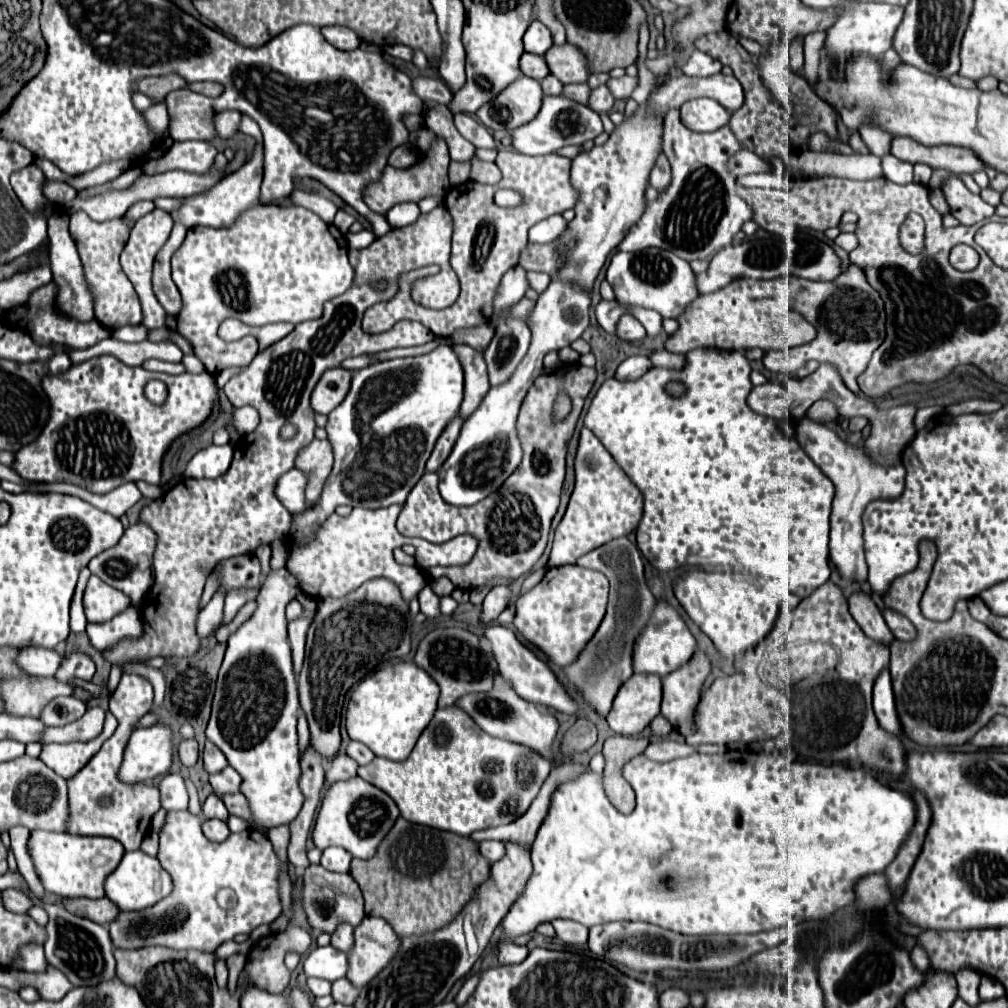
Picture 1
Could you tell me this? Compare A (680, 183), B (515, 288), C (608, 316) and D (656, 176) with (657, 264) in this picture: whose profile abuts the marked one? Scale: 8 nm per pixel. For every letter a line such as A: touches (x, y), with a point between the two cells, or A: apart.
A: touches (657, 247)
B: apart
C: touches (620, 304)
D: apart

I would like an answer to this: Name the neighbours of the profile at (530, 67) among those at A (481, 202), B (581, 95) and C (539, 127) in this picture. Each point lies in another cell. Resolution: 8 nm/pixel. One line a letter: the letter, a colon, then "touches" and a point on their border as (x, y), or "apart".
A: apart
B: apart
C: apart

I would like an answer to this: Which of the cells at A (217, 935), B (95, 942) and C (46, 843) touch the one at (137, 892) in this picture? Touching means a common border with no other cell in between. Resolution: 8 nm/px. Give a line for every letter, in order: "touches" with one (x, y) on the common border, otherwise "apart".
A: touches (163, 897)
B: apart
C: touches (111, 874)

